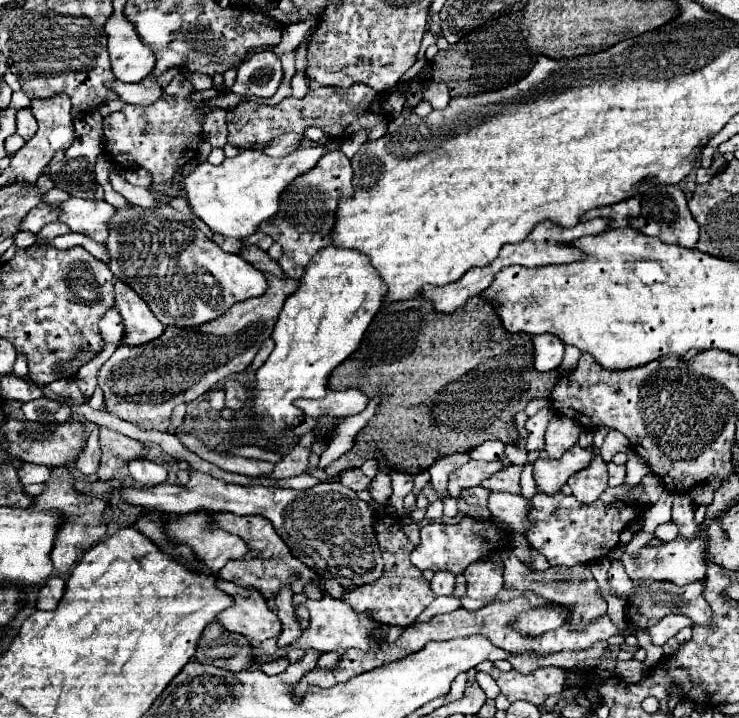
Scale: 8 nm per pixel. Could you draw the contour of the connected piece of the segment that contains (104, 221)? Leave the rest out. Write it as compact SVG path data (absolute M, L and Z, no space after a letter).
M70 198L66 202L58 202L62 208L60 222L68 224L72 232L80 232L100 244L108 238L108 222L116 214L116 208L108 202L98 200L82 200Z

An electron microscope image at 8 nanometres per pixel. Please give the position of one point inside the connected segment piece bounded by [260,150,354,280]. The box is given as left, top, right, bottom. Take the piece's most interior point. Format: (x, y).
(303, 225)

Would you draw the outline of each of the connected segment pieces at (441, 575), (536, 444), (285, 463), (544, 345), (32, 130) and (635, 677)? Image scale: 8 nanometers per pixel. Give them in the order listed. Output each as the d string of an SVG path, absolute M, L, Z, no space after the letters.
M436 572L430 580L430 586L436 596L452 596L454 592L454 574L450 572Z
M548 402L536 416L528 418L528 424L526 424L526 428L528 428L526 450L528 450L528 452L532 452L532 450L542 450L542 448L544 448L544 430L546 430L546 426L548 426L548 422L550 422L550 418L552 418L554 414L556 414L556 412L554 412L552 404Z
M312 432L304 434L296 442L294 450L288 456L284 456L282 462L278 462L274 466L274 472L270 476L272 478L290 478L290 476L304 474L308 470L308 458L310 458L310 444L312 442L314 442L314 434Z
M552 334L534 336L534 346L536 346L536 356L534 356L536 370L550 372L560 366L564 358L564 342L558 336Z
M20 108L16 112L16 134L20 134L24 140L30 140L36 134L36 118L32 116L30 108Z
M616 660L616 674L626 682L640 682L646 674L646 666L638 660Z

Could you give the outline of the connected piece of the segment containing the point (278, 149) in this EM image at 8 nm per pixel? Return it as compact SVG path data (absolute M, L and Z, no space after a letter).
M294 132L292 134L282 134L274 142L266 144L262 150L264 150L264 154L270 154L270 156L284 156L284 154L296 150L300 140L302 140L302 134L294 134Z

